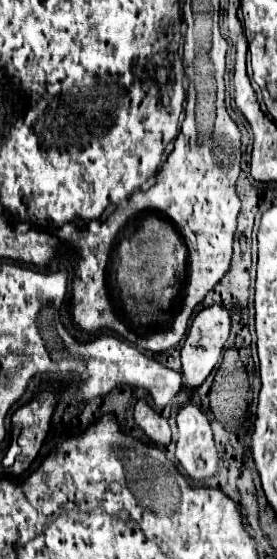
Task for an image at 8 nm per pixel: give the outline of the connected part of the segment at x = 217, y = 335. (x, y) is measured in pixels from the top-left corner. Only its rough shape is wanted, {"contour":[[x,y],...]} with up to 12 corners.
{"contour":[[230,312],[196,314],[182,346],[184,388],[198,388],[220,362]]}

